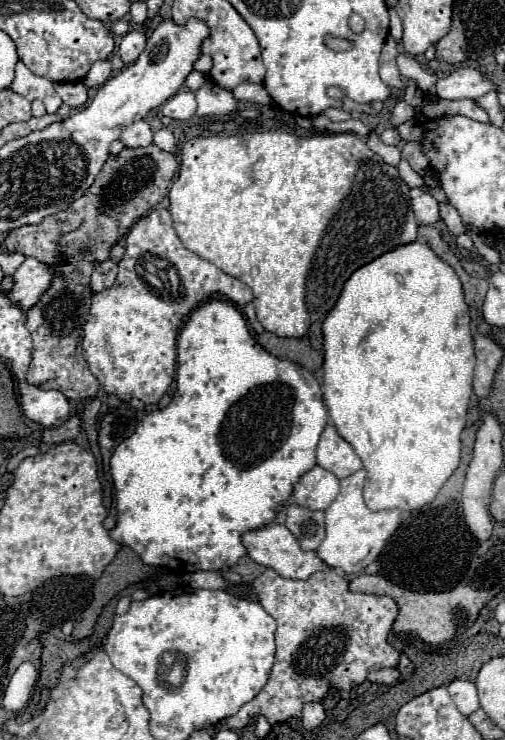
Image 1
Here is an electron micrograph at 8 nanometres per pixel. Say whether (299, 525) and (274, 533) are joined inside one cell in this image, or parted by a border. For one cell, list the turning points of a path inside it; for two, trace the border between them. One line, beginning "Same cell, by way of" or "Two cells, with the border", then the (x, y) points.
Two cells, with the border (284, 524), (293, 533), (293, 536), (295, 536), (295, 538), (298, 540), (298, 543), (301, 545), (301, 548), (303, 550), (316, 550)

